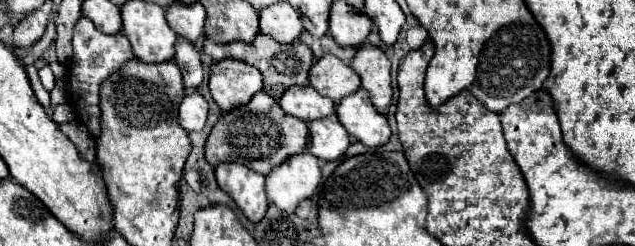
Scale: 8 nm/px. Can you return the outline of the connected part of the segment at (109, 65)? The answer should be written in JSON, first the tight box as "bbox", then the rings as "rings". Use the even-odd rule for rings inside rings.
{"bbox":[68,17,134,137],"rings":[[[80,17],[76,27],[74,27],[74,55],[70,61],[70,75],[68,75],[68,97],[70,103],[74,103],[78,119],[86,125],[86,129],[90,131],[90,135],[98,137],[100,135],[100,103],[98,103],[98,91],[100,85],[110,77],[110,73],[114,73],[116,69],[120,69],[126,61],[134,59],[134,53],[130,49],[130,41],[122,35],[106,35],[100,33],[94,23],[86,17]]]}

